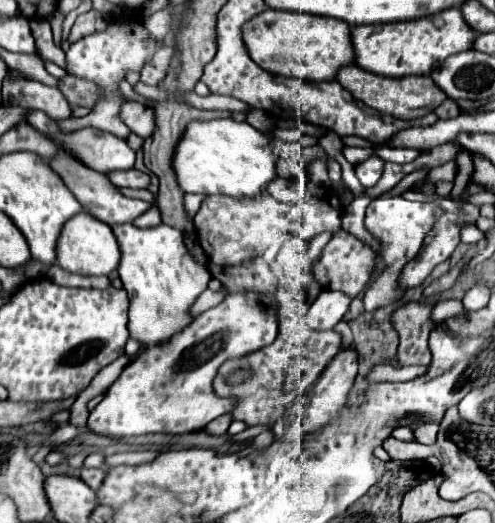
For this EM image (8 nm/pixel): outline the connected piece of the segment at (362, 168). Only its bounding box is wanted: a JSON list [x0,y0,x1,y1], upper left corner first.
[356,155,384,187]

